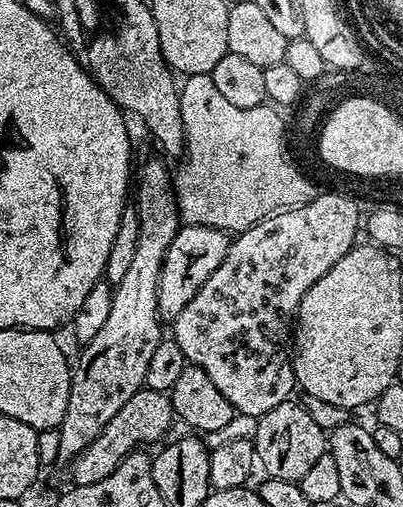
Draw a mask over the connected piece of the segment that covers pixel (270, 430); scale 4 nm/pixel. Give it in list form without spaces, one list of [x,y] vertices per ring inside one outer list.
[[[292,398],[285,400],[255,421],[256,459],[259,467],[264,467],[268,471],[265,473],[273,480],[298,482],[302,474],[309,472],[310,466],[314,466],[314,462],[318,462],[318,458],[322,458],[326,451],[325,429],[320,428],[318,422],[310,418],[310,414],[306,414],[303,403],[296,401],[295,404],[294,401]]]

